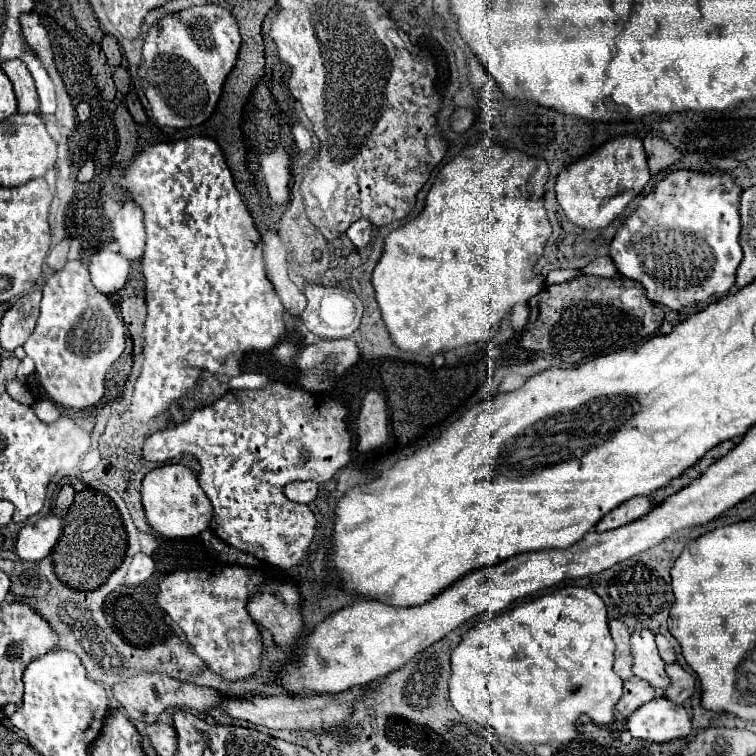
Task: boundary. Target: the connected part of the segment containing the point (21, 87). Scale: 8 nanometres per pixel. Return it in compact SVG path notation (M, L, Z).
M13 58L13 60L7 60L5 64L1 64L1 70L9 76L9 80L15 88L15 96L17 96L17 102L19 102L19 112L21 114L27 114L27 112L37 114L39 112L39 96L37 96L35 82L33 82L31 72L27 70L25 62Z

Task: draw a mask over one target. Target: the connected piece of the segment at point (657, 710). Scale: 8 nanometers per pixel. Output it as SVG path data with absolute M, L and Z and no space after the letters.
M653 698L627 718L627 730L639 740L669 742L687 738L691 734L691 720L683 706L667 698Z

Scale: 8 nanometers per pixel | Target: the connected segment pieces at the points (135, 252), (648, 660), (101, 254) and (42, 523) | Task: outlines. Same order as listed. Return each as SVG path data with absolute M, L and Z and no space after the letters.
M127 200L113 220L113 238L119 244L121 256L127 260L141 260L145 250L143 212L133 200Z
M633 630L631 632L631 654L633 654L633 674L649 682L653 688L663 690L669 684L665 674L665 664L659 658L655 646L655 634L651 630Z
M111 250L95 252L91 256L87 268L89 268L91 282L105 296L121 290L127 282L127 274L129 274L129 262L125 258L121 258L117 252L111 252Z
M45 516L35 524L25 524L17 536L17 556L29 562L39 562L47 558L59 540L59 532L61 520L55 516Z

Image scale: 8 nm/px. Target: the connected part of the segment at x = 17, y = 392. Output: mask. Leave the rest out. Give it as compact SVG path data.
M17 378L7 380L7 382L5 382L5 388L7 388L7 394L9 394L13 400L17 400L17 402L26 405L33 404L34 397L31 396L31 392L29 392L26 384L21 380L17 380Z

